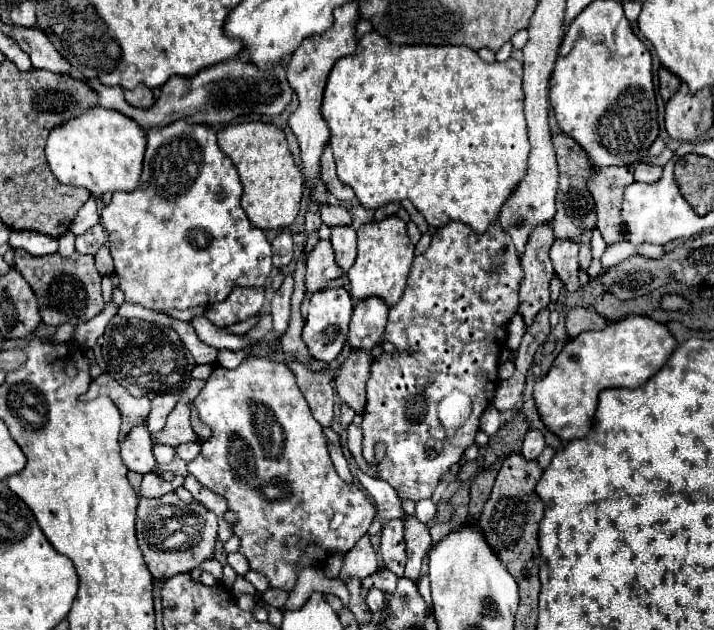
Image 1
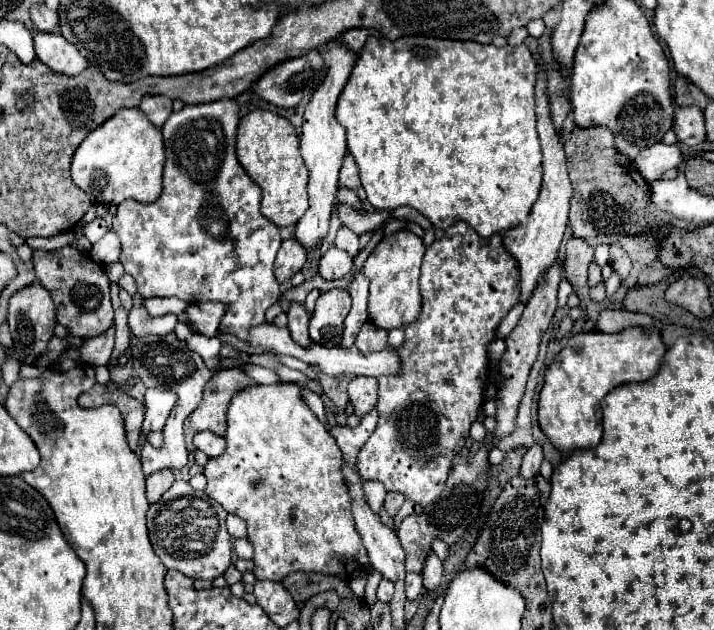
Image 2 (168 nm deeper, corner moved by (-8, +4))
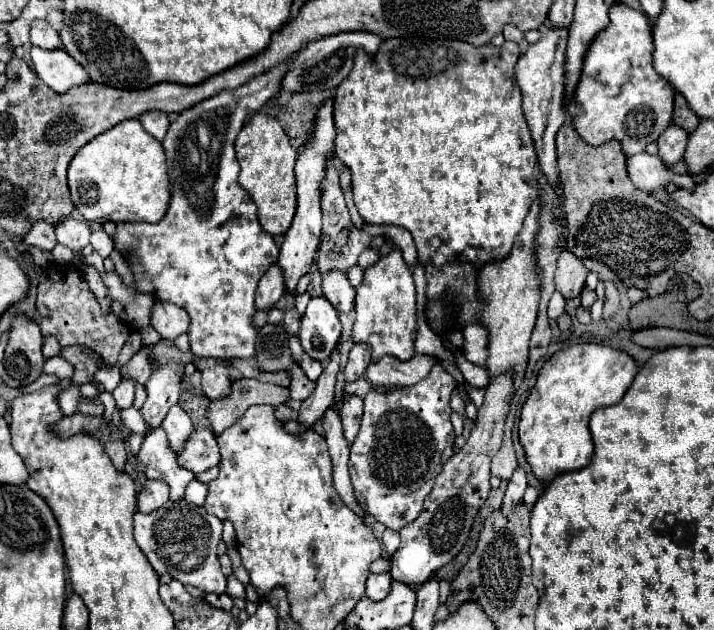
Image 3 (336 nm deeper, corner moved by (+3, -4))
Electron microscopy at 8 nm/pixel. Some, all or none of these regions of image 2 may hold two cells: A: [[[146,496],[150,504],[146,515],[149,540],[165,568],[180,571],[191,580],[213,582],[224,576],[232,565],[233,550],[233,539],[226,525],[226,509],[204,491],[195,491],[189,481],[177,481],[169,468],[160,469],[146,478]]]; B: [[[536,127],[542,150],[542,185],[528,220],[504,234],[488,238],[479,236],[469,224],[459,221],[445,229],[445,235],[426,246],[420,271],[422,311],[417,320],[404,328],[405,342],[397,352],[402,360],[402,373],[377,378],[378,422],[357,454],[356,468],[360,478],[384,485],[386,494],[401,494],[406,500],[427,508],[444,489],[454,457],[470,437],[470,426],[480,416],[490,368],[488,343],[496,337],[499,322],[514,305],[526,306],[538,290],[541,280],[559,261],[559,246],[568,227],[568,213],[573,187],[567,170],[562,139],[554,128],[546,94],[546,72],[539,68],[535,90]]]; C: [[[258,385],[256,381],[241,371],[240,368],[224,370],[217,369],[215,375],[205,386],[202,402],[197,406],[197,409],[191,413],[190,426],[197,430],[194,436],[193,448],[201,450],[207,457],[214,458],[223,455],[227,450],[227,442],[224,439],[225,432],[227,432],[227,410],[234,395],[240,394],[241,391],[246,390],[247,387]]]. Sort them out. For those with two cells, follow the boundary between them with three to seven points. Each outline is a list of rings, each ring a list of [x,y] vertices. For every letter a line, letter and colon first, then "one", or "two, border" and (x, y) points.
A: two, border (176, 480), (157, 500), (150, 504)
B: two, border (502, 234), (502, 246), (518, 267), (519, 303)
C: two, border (197, 432), (207, 429), (223, 436)

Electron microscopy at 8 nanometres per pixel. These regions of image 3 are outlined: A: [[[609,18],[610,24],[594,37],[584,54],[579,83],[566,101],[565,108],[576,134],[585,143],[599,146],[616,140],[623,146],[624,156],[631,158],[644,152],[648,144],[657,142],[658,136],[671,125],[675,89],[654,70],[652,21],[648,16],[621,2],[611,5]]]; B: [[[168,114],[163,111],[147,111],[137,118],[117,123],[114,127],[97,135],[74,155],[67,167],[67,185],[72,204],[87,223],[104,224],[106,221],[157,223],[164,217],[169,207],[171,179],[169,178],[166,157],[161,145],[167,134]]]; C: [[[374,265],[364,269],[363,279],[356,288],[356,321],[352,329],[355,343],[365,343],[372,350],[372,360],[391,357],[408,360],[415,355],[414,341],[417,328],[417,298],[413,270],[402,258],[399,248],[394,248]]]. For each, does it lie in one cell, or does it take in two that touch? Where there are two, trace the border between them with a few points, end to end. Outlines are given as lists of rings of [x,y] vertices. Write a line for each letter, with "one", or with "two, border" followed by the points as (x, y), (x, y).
A: one
B: two, border (137, 117), (140, 125), (160, 141)
C: one

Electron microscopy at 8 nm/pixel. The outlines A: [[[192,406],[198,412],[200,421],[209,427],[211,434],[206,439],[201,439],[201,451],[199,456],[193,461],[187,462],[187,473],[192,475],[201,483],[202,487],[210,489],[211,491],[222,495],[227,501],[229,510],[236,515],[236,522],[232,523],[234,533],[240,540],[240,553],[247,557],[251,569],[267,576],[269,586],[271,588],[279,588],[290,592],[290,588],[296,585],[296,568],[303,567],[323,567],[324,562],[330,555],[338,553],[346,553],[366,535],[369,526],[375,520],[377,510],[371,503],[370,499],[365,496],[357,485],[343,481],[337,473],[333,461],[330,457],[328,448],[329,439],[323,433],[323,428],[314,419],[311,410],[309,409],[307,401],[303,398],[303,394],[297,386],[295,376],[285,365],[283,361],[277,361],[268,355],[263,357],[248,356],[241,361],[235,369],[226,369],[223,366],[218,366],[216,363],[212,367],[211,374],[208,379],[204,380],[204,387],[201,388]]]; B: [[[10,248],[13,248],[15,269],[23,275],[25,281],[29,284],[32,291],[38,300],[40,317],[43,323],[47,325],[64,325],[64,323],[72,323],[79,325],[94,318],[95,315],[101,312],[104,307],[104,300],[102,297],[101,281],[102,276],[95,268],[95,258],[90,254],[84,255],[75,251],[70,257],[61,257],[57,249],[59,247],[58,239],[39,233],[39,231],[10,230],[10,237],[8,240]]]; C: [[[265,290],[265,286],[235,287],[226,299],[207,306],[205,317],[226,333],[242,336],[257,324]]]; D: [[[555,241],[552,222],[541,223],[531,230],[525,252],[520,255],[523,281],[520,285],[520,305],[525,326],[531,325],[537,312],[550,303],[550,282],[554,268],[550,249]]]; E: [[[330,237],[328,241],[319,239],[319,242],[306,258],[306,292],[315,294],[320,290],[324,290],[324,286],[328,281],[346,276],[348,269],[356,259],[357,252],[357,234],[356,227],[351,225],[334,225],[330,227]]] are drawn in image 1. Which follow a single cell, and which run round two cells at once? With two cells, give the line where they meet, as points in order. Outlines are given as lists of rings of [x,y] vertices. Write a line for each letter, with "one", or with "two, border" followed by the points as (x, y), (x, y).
A: one
B: two, border (13, 248), (21, 247), (35, 255), (57, 253)
C: two, border (257, 316), (255, 315), (246, 320), (223, 327)
D: one
E: two, border (329, 240), (334, 259), (342, 269), (342, 275)

